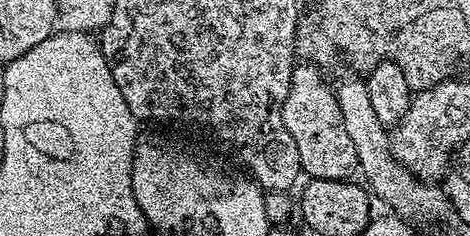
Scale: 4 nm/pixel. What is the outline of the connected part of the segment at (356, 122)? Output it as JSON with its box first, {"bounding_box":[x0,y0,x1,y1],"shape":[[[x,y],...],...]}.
{"bounding_box":[334,78,445,220],"shape":[[[362,78],[347,79],[340,87],[334,88],[337,105],[341,105],[341,118],[345,121],[345,130],[353,141],[355,162],[358,170],[363,170],[362,178],[376,200],[384,203],[384,208],[408,220],[431,219],[445,207],[445,191],[434,182],[418,179],[409,168],[401,165],[391,151],[391,137],[388,128],[377,121],[377,113],[369,101],[369,89]]]}

